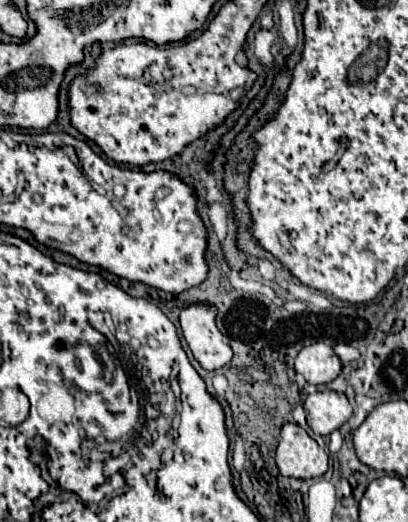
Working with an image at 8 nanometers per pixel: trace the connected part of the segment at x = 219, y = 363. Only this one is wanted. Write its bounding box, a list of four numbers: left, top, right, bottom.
[181,305,233,371]

